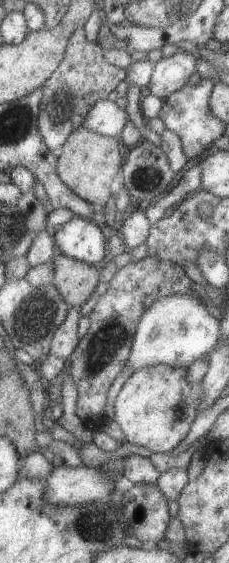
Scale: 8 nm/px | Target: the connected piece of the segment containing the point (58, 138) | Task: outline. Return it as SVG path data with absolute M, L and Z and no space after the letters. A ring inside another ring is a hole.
M79 28L72 37L66 60L43 86L45 98L41 110L41 131L51 149L63 148L73 132L84 126L90 111L102 99L110 98L110 94L118 90L122 82L128 81L129 70L114 66L106 58L107 51L104 46L88 40L86 28Z

